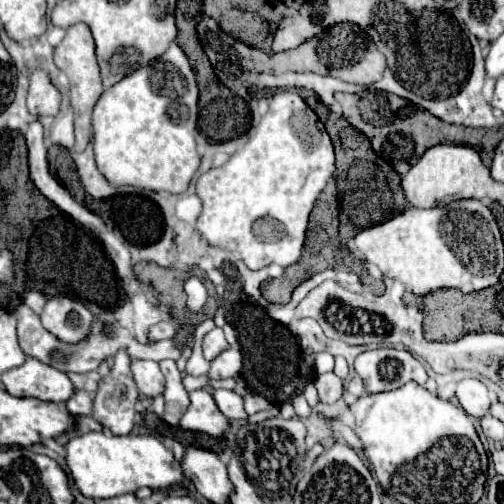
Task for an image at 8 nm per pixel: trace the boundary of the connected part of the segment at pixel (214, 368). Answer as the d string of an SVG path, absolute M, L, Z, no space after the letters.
M224 349L216 359L210 361L210 371L208 375L214 379L224 379L224 377L234 377L242 369L242 355L238 349Z

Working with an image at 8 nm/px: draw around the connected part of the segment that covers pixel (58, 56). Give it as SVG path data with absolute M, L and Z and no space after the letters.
M78 23L78 25L72 25L66 29L66 37L54 51L54 63L58 65L60 71L64 71L68 75L70 103L76 113L76 121L74 121L76 123L76 145L74 145L74 149L84 151L92 137L92 109L94 109L98 97L102 95L100 69L98 69L98 61L96 61L96 45L94 45L92 31L86 23Z

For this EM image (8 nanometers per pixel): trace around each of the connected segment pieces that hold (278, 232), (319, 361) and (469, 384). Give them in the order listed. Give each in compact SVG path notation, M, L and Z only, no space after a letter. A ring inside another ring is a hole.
M278 91L254 137L224 165L200 177L196 171L184 193L155 195L164 221L182 221L176 217L176 203L184 195L198 195L204 203L196 223L202 237L210 245L238 251L250 269L262 269L276 263L276 255L284 255L288 261L300 257L314 201L334 173L335 153L324 123L296 91ZM300 137L308 137L308 143Z
M318 353L316 355L316 369L318 373L326 373L334 369L334 357L330 353Z
M462 379L456 387L456 399L464 411L476 419L484 417L492 405L488 387L478 379Z

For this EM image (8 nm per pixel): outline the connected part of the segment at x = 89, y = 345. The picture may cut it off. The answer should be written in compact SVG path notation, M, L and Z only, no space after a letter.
M24 303L14 309L14 315L16 315L16 319L18 319L18 341L20 341L22 351L24 351L28 357L36 357L36 359L40 359L42 363L46 363L46 365L50 365L50 367L56 367L56 369L60 369L60 371L64 371L64 373L68 373L68 371L74 371L74 373L88 373L88 371L94 371L94 369L98 369L98 365L100 365L102 361L106 361L108 357L114 357L120 349L126 349L130 359L152 359L152 361L174 359L174 361L178 361L178 359L182 357L182 345L176 343L174 339L164 339L164 341L160 341L160 343L156 343L156 345L140 345L140 343L134 339L132 331L126 329L126 327L122 327L122 325L118 323L118 319L114 317L112 311L102 311L102 313L94 319L94 323L92 323L92 327L90 327L90 333L88 333L88 335L92 335L92 337L86 337L86 339L82 339L80 343L64 343L64 341L60 341L58 337L54 337L52 333L48 333L48 331L42 327L40 317L38 317L28 305L24 305Z

